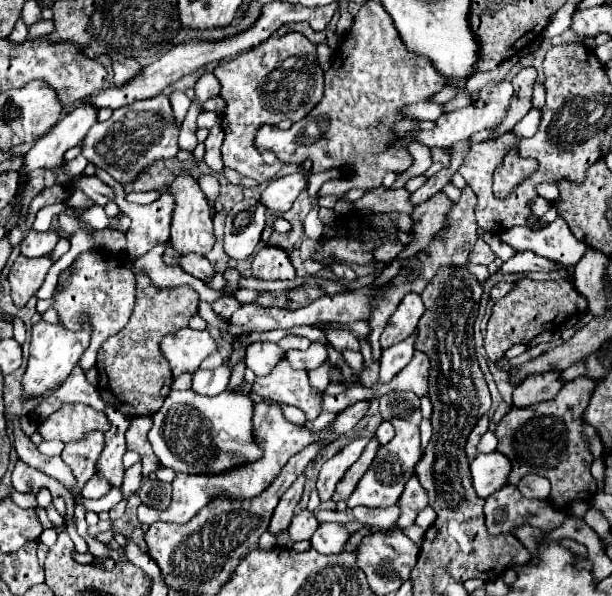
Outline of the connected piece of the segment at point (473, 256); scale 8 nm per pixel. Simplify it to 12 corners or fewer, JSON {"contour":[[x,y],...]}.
{"contour":[[477,230],[478,237],[469,255],[469,263],[487,266],[496,258],[482,238],[486,231]]}

